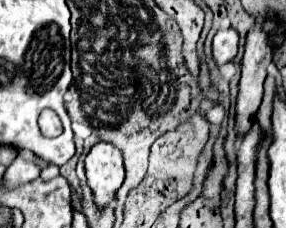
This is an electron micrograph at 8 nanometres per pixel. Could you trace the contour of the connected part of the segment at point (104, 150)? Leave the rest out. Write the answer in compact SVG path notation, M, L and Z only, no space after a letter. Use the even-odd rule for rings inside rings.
M98 142L88 152L84 160L84 168L86 168L88 186L94 192L96 204L106 206L124 182L122 152L110 142Z

